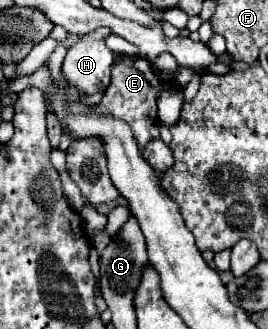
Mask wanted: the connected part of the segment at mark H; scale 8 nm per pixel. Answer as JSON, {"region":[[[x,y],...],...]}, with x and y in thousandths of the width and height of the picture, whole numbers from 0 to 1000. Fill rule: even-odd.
{"region":[[[396,82],[351,88],[343,100],[299,112],[246,161],[231,216],[239,234],[291,264],[299,283],[351,289],[410,258],[410,210],[425,191],[418,155],[396,143],[396,112],[410,94]]]}

